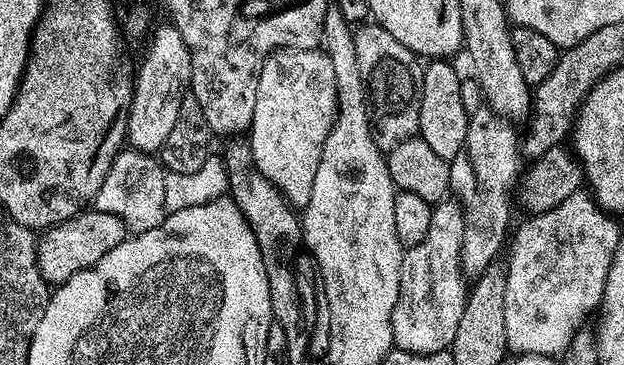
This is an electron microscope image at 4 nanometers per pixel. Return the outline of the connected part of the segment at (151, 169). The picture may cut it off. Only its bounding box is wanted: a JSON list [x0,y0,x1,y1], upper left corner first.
[93,149,166,232]

